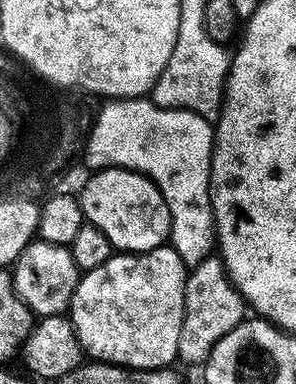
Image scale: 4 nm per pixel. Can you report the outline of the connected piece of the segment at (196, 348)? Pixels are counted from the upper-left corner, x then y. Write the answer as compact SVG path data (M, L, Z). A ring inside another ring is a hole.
M222 257L202 258L196 266L190 267L185 284L185 312L181 324L179 358L182 361L196 362L196 364L206 362L217 340L233 332L233 328L237 328L237 324L244 321L243 310L245 311L243 295L228 278Z

